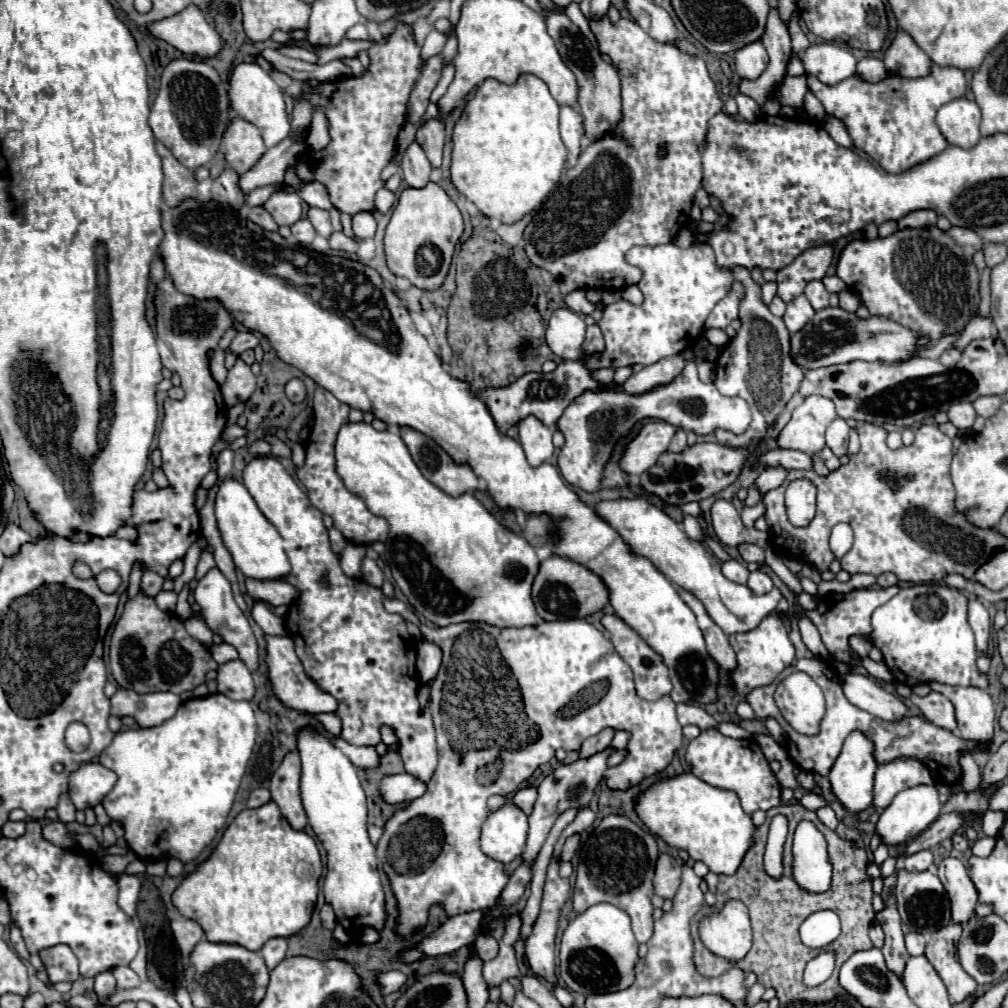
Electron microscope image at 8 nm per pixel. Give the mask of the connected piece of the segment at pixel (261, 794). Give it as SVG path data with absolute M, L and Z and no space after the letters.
M256 788L250 792L250 798L248 798L248 806L250 808L258 808L262 804L266 804L270 800L270 792L266 788Z

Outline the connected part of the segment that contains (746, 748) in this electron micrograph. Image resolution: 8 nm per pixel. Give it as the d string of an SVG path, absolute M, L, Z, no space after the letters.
M704 730L698 738L690 740L686 750L686 762L690 764L692 774L706 784L722 790L732 790L740 798L742 810L748 814L780 806L780 784L770 770L760 746L752 738L734 740L720 734L718 730Z

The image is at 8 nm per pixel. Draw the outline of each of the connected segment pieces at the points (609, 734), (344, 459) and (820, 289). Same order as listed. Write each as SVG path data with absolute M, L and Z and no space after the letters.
M604 728L604 730L598 732L596 736L590 736L588 740L584 740L584 744L582 744L582 748L580 748L580 756L582 756L582 758L588 758L588 756L604 750L604 748L612 742L614 734L616 734L614 728Z
M350 422L342 426L336 440L336 468L348 490L362 496L376 516L388 520L390 536L386 540L384 560L416 614L436 626L448 626L454 622L486 622L498 628L520 628L542 622L536 606L532 604L532 582L540 566L534 546L530 546L520 534L502 526L472 492L466 492L464 496L448 496L426 480L398 434L390 430L378 432L366 422Z
M820 280L810 282L810 284L806 286L806 290L804 290L804 296L810 300L810 304L812 304L814 310L828 308L828 296L830 296L830 294L826 292L826 288L824 288L824 284L822 284Z

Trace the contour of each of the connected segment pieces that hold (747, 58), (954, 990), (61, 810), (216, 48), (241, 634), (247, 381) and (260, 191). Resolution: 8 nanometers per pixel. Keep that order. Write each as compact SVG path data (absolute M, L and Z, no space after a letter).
M752 42L736 52L736 74L742 80L756 80L768 66L768 52L762 42Z
M948 924L930 936L926 946L926 958L946 984L952 1004L964 1002L978 990L978 984L964 972L956 956L956 944L960 940L960 934L960 924Z
M64 794L64 796L60 798L60 802L58 802L58 806L56 806L56 812L58 812L58 816L60 816L60 820L62 820L64 824L68 824L68 822L74 822L76 808L74 808L72 800L68 798L68 794Z
M194 4L170 18L148 24L148 32L182 54L200 58L212 58L224 48L222 36L206 22L204 14Z
M214 566L212 570L208 570L208 574L198 582L196 590L194 590L194 598L196 598L196 604L202 608L202 614L204 614L204 620L206 624L224 638L224 642L236 646L238 654L240 654L240 660L256 672L258 668L258 644L256 644L256 638L252 634L252 628L246 620L246 616L242 614L242 610L238 608L238 604L234 602L234 596L232 596L232 588L230 588L230 582L224 578L224 574Z
M240 358L234 364L234 368L228 370L228 378L222 384L222 396L226 406L236 406L240 402L246 402L256 388L256 376L252 374L250 366L244 364Z
M282 182L282 184L276 184L276 186L264 186L264 188L256 188L256 190L252 190L250 194L248 194L248 198L246 198L246 204L248 206L262 206L268 198L270 198L270 194L272 192L276 192L276 190L282 190L286 184Z

